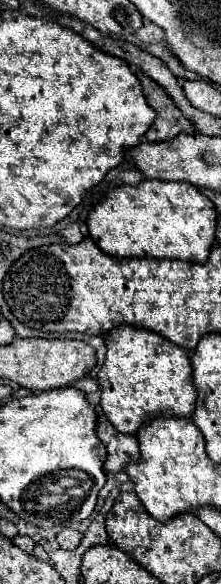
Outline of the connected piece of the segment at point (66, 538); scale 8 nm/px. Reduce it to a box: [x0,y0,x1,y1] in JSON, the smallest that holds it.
[58,528,82,550]

